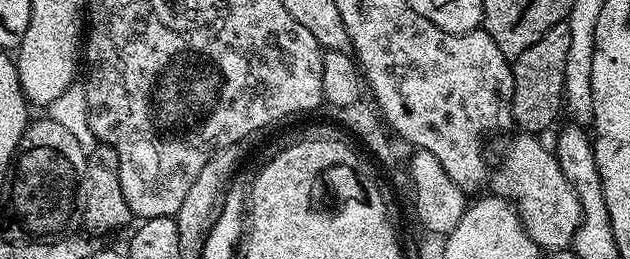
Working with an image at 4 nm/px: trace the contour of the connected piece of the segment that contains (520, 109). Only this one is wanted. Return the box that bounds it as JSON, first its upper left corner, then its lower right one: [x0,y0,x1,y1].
[511,22,569,134]

